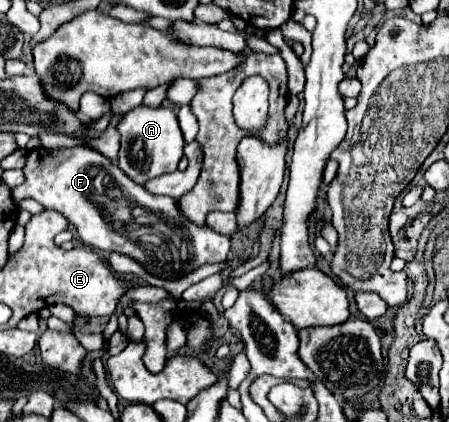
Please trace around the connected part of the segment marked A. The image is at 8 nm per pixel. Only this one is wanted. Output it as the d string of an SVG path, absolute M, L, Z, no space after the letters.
M141 103L131 111L123 113L121 121L117 123L117 131L121 135L119 169L127 177L135 179L135 183L145 183L147 179L155 179L177 169L177 163L183 157L185 141L177 123L177 115L171 107L147 107Z

